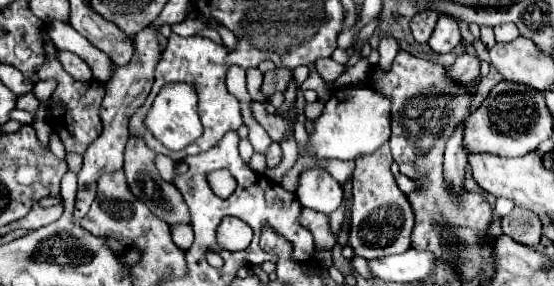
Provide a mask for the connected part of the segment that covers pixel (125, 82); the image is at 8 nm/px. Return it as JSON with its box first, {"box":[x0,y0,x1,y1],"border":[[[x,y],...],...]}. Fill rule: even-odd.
{"box":[73,29,161,219],"border":[[[143,29],[141,33],[135,35],[135,53],[133,53],[131,63],[125,67],[119,67],[113,73],[111,81],[105,85],[107,95],[101,105],[103,133],[91,143],[91,147],[87,149],[85,157],[83,157],[83,169],[79,171],[79,189],[77,189],[77,201],[75,201],[75,213],[73,213],[75,219],[81,219],[89,211],[89,207],[95,199],[97,179],[103,173],[113,173],[123,167],[123,149],[129,139],[129,119],[145,103],[145,99],[151,91],[153,73],[155,73],[155,65],[157,65],[159,57],[161,57],[161,47],[157,43],[157,31]]]}

